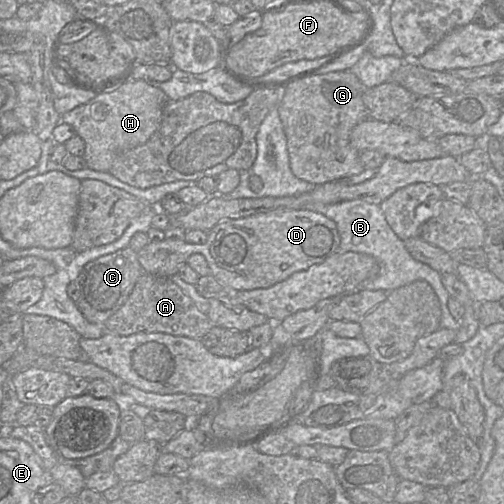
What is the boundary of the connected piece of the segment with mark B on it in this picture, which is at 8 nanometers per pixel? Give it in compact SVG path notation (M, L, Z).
M348 200L336 204L312 203L305 209L319 212L336 223L340 235L337 253L363 253L376 259L380 266L380 272L374 279L364 282L362 289L391 292L414 281L427 281L439 299L440 328L456 331L459 329L459 321L452 317L447 307L450 296L442 284L441 274L411 256L405 246L405 241L402 241L389 226L380 205L370 204L363 200Z

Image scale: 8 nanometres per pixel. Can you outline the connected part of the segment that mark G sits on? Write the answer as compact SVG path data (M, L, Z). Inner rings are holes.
M344 70L311 75L282 90L277 109L287 139L290 168L297 178L323 185L365 170L360 151L350 143L353 128L369 118L363 102L365 89L350 70Z

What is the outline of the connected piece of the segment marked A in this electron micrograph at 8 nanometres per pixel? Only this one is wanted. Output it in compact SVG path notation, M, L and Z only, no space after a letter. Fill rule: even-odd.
M143 273L136 281L126 302L105 322L104 326L105 332L123 336L139 332L161 332L201 339L214 325L170 278Z

